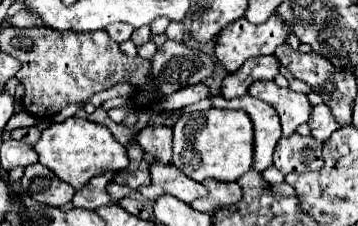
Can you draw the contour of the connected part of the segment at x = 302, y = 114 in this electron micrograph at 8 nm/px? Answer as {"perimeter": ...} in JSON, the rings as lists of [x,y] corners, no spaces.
{"perimeter":[[[255,80],[249,86],[247,94],[271,104],[277,110],[283,126],[283,136],[293,134],[299,124],[309,120],[311,104],[307,96],[301,92],[293,92],[289,88],[281,88],[273,80]]]}

